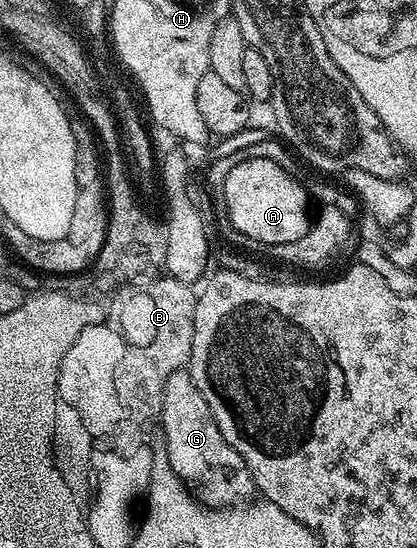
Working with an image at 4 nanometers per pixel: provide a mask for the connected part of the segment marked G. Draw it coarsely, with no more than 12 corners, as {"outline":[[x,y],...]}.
{"outline":[[189,370],[164,385],[171,472],[205,507],[255,494]]}

